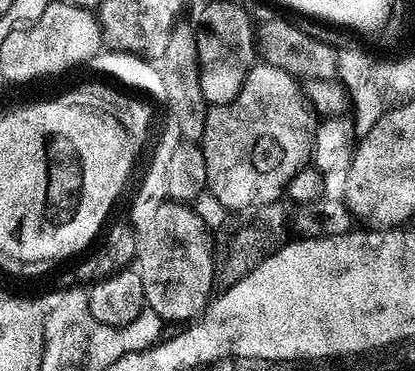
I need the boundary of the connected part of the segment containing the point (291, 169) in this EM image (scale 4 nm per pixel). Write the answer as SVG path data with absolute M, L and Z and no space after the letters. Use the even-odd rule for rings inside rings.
M256 63L248 71L244 79L244 87L240 87L240 95L229 105L210 105L206 110L206 126L204 135L201 139L202 154L206 164L206 187L209 196L215 197L221 203L223 210L226 211L251 211L257 209L260 205L272 204L286 192L286 185L296 175L296 171L307 168L314 151L314 130L316 128L316 114L310 108L310 102L306 100L306 94L299 78L288 75L288 71L280 71L280 67L272 67L265 63Z

